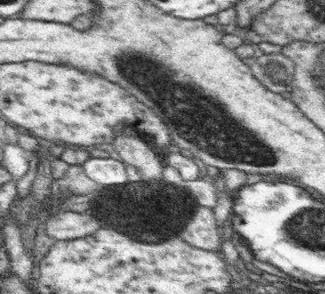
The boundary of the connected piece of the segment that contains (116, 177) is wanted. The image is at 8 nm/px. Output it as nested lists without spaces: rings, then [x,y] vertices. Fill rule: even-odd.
[[[90,157],[83,163],[86,174],[101,187],[126,184],[126,164],[119,159]]]

